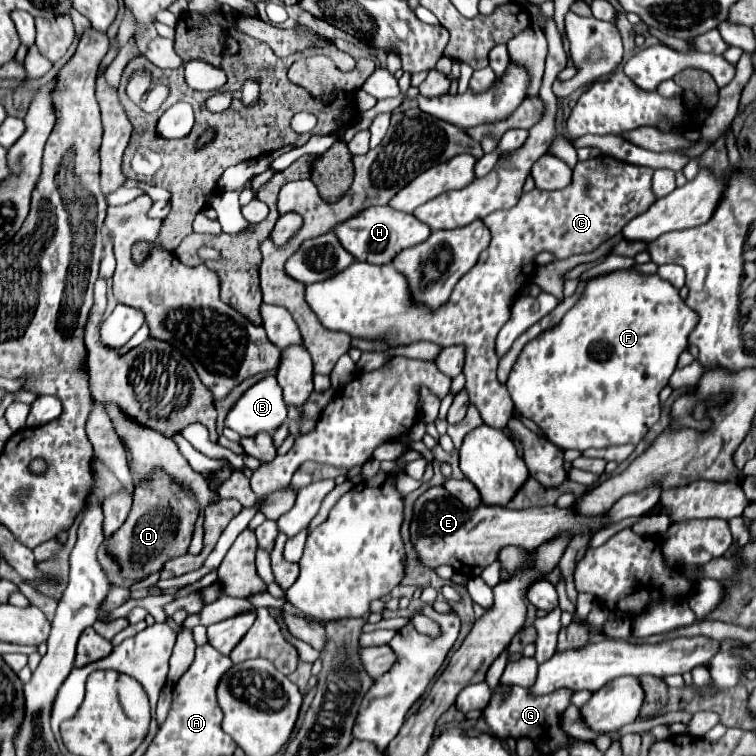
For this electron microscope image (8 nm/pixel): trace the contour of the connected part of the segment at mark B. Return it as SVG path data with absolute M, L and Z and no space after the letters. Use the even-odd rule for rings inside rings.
M273 375L255 383L233 405L225 419L225 427L237 431L241 437L255 437L261 431L275 433L287 419L287 405L283 391Z

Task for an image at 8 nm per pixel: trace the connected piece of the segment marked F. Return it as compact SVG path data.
M613 271L607 273L603 277L591 279L591 283L587 283L585 293L581 295L581 299L565 313L565 317L561 319L561 323L557 323L553 329L543 331L543 335L535 337L533 341L529 341L523 351L519 353L509 377L507 377L507 391L515 403L515 407L529 417L533 423L537 423L537 427L545 433L545 437L555 443L561 449L577 449L577 451L585 451L589 447L595 449L603 449L603 447L611 447L611 445L637 445L645 433L659 421L659 413L661 413L661 401L659 401L659 391L669 383L669 377L673 375L675 367L677 367L677 359L679 355L689 347L689 333L693 331L697 323L697 315L695 311L691 311L685 301L681 299L679 291L663 281L657 273L655 275L643 275L637 271Z

